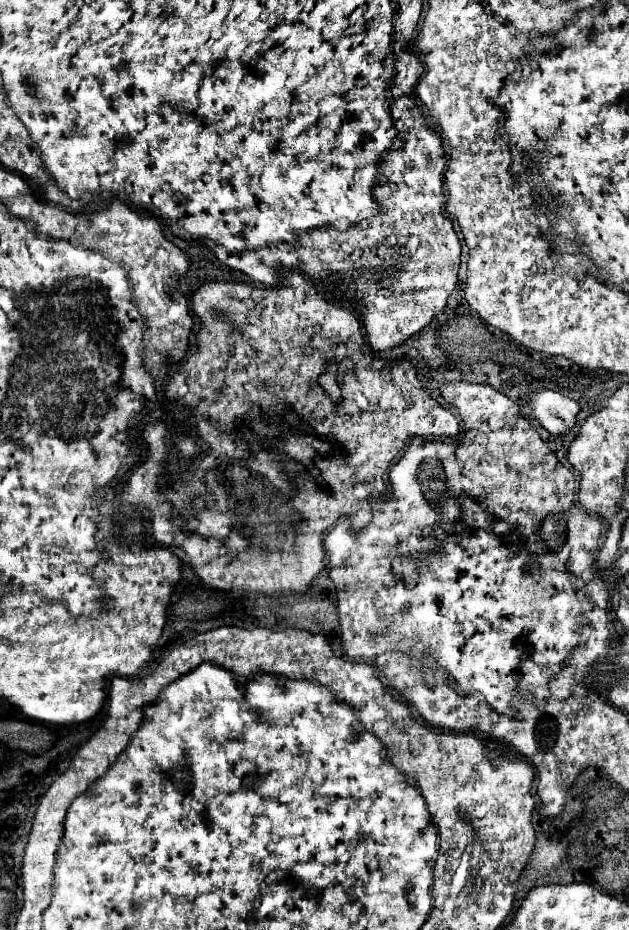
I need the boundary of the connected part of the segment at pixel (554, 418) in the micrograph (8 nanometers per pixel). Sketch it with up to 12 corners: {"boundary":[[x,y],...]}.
{"boundary":[[543,389],[523,401],[553,437],[575,427],[577,401]]}

